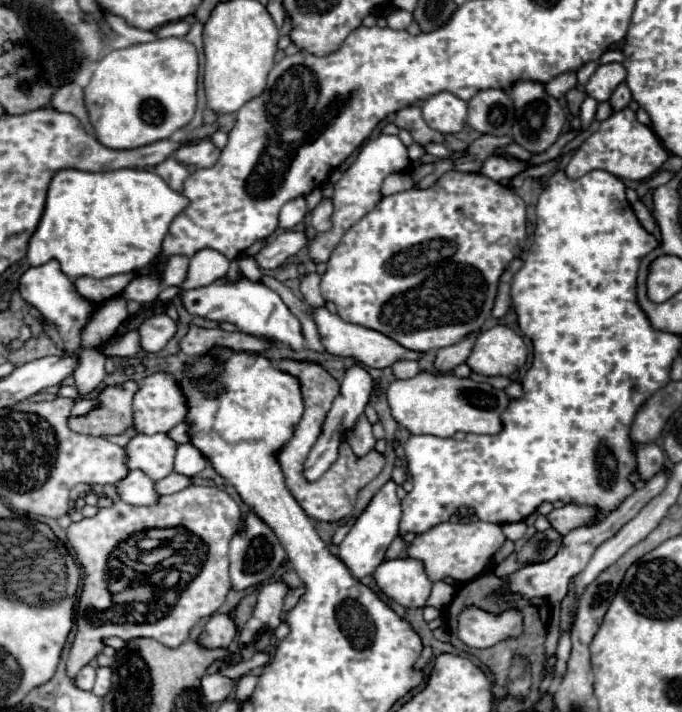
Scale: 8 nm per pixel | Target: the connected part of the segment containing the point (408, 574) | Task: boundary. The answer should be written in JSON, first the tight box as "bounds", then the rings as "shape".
{"bounds":[375,558,431,608],"shape":[[[413,558],[379,564],[375,580],[387,598],[393,598],[407,608],[423,608],[431,594],[431,580],[427,578],[423,564]]]}

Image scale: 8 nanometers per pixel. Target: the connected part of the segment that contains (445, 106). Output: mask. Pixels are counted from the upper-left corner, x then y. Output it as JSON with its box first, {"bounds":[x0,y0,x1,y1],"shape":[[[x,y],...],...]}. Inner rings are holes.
{"bounds":[421,92,467,134],"shape":[[[439,92],[421,104],[425,122],[443,134],[455,134],[463,128],[467,116],[467,102],[455,98],[451,92]]]}

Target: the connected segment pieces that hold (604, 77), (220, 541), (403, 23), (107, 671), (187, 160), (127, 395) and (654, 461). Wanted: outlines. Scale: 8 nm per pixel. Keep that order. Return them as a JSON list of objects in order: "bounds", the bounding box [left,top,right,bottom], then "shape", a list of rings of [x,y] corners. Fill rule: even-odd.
[{"bounds":[585,64,627,102],"shape":[[[601,64],[585,84],[585,94],[597,102],[607,102],[613,90],[625,80],[625,76],[627,72],[621,64]]]},{"bounds":[67,486,241,678],"shape":[[[189,486],[177,494],[159,498],[153,506],[131,506],[123,500],[115,498],[113,506],[99,510],[93,518],[83,518],[77,524],[71,524],[67,528],[67,540],[69,546],[75,552],[75,558],[79,566],[83,566],[83,592],[77,604],[77,632],[69,650],[67,658],[67,674],[75,678],[75,674],[89,664],[105,646],[105,636],[117,636],[123,640],[133,640],[139,636],[155,638],[157,642],[177,648],[189,638],[191,628],[201,622],[203,618],[209,618],[215,614],[221,604],[225,602],[225,596],[231,588],[229,582],[229,542],[237,534],[237,524],[241,520],[241,510],[237,502],[223,490],[213,486]],[[183,526],[185,530],[193,532],[203,540],[203,552],[191,554],[191,562],[197,568],[197,574],[187,584],[187,588],[179,594],[177,602],[169,606],[169,612],[163,612],[155,608],[155,602],[141,600],[141,596],[121,596],[109,592],[109,578],[107,578],[107,560],[109,554],[115,550],[115,546],[123,540],[127,540],[133,532],[143,532],[149,528],[177,528]]]},{"bounds":[387,10,413,28],"shape":[[[395,10],[387,16],[389,28],[407,28],[411,24],[411,20],[413,20],[411,12],[405,12],[405,10]]]},{"bounds":[93,668,111,696],"shape":[[[97,668],[97,680],[93,692],[97,696],[105,696],[111,690],[111,668]]]},{"bounds":[175,140,221,168],"shape":[[[203,140],[193,146],[181,146],[175,152],[175,158],[187,166],[211,168],[219,160],[219,154],[221,154],[221,150],[211,140]]]},{"bounds":[69,382,137,436],"shape":[[[125,382],[121,386],[107,386],[97,398],[101,400],[101,408],[91,410],[87,416],[69,418],[69,426],[79,434],[91,436],[111,436],[123,434],[133,422],[131,402],[137,394],[137,382]]]},{"bounds":[637,444,663,480],"shape":[[[643,444],[637,450],[637,474],[639,480],[651,480],[659,470],[663,470],[663,450],[657,444]]]}]

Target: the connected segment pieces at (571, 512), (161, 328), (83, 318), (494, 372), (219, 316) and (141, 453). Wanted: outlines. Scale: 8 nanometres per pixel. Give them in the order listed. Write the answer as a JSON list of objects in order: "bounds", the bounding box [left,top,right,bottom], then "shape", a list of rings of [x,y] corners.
[{"bounds":[549,504,597,534],"shape":[[[565,504],[559,510],[553,510],[549,516],[549,522],[553,528],[561,534],[567,534],[575,528],[595,524],[597,522],[597,510],[593,506],[579,506],[579,504]]]},{"bounds":[139,314,177,352],"shape":[[[167,314],[153,316],[145,320],[139,328],[141,334],[141,346],[145,352],[159,352],[175,334],[177,324]]]},{"bounds":[19,260,97,352],"shape":[[[51,260],[47,264],[43,264],[43,266],[37,266],[37,268],[29,268],[19,280],[19,290],[21,290],[21,296],[29,304],[33,304],[49,324],[53,324],[59,330],[59,334],[61,334],[61,338],[65,342],[65,352],[71,352],[81,344],[83,328],[89,324],[91,316],[95,314],[97,304],[83,298],[75,290],[73,280],[63,274],[57,260]]]},{"bounds":[467,326,527,376],"shape":[[[493,326],[491,330],[481,332],[477,336],[471,356],[467,358],[467,364],[471,366],[471,370],[483,376],[511,376],[515,370],[523,368],[525,362],[527,362],[527,346],[523,338],[507,326]]]},{"bounds":[183,278,305,350],"shape":[[[221,278],[205,288],[183,292],[183,302],[191,314],[197,314],[197,316],[203,316],[209,320],[217,320],[217,322],[223,322],[223,320],[231,322],[243,334],[259,336],[269,342],[279,342],[279,344],[289,346],[291,350],[305,348],[305,338],[301,334],[299,320],[289,312],[289,308],[283,304],[283,300],[273,290],[263,286],[261,282],[249,282],[247,278],[241,278],[239,282],[229,284]]]},{"bounds":[125,432,179,480],"shape":[[[167,432],[153,436],[137,434],[125,448],[129,456],[127,466],[131,470],[143,470],[153,480],[161,480],[173,472],[177,446],[179,444],[173,438],[169,438]]]}]

